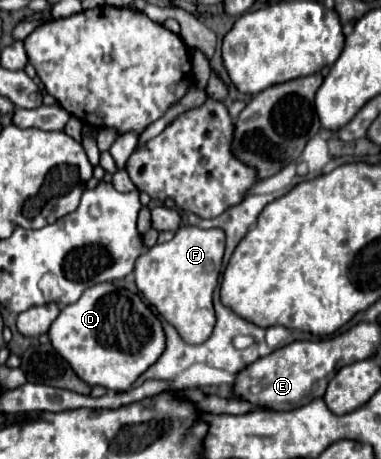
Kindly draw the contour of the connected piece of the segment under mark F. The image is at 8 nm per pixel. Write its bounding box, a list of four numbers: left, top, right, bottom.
[135,225,225,343]

